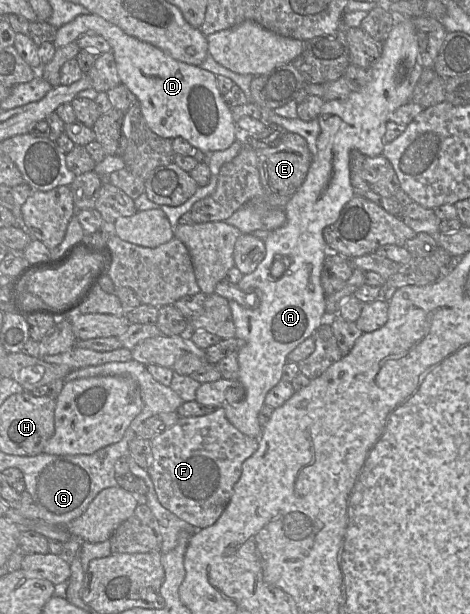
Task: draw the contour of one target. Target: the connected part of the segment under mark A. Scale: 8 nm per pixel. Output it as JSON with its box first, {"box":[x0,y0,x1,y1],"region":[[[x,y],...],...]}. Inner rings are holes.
{"box":[224,17,423,438],"region":[[[399,17],[387,39],[378,60],[371,66],[371,79],[345,99],[325,101],[317,117],[320,134],[317,139],[317,154],[312,156],[312,163],[305,181],[297,192],[290,197],[284,211],[287,221],[284,226],[270,231],[265,240],[266,254],[255,271],[243,276],[237,286],[241,290],[255,289],[260,297],[257,308],[246,308],[234,300],[229,300],[233,321],[236,327],[235,338],[240,342],[238,350],[238,380],[245,388],[245,398],[237,404],[224,404],[226,417],[230,423],[243,434],[258,438],[262,432],[258,414],[265,405],[267,393],[282,378],[287,357],[299,344],[313,336],[315,330],[327,320],[326,295],[321,284],[321,272],[328,247],[323,237],[323,230],[334,224],[344,206],[355,196],[350,181],[350,152],[358,150],[369,157],[382,154],[384,134],[389,117],[398,107],[410,102],[413,90],[423,71],[420,63],[419,45],[412,18]],[[282,256],[289,260],[289,267],[278,279],[270,274],[274,260]]]}

